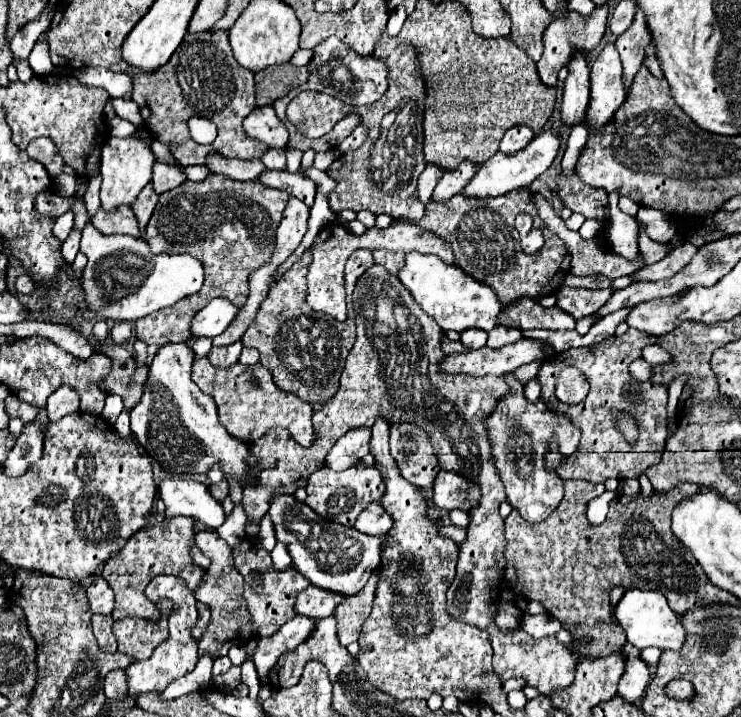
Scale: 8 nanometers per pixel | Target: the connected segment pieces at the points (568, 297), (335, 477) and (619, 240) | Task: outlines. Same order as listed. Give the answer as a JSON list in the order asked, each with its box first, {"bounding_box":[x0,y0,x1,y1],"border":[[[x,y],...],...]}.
[{"bounding_box":[556,287,612,319],"border":[[[562,287],[556,297],[556,305],[570,313],[574,319],[582,319],[598,311],[608,295],[612,295],[610,289],[582,289],[582,287]]]},{"bounding_box":[306,461,386,527],"border":[[[362,461],[348,467],[346,471],[332,471],[330,467],[322,467],[318,471],[314,471],[308,477],[308,485],[306,485],[308,497],[306,503],[324,519],[332,519],[340,525],[348,525],[354,527],[358,515],[372,503],[372,501],[380,501],[386,487],[382,481],[380,471],[376,471],[376,467],[366,467]]]},{"bounding_box":[607,192,640,259],"border":[[[616,192],[608,195],[610,206],[610,220],[608,224],[607,235],[610,239],[612,249],[626,257],[626,259],[634,259],[636,251],[638,251],[638,235],[640,235],[640,223],[622,213],[618,207],[619,196]]]}]

